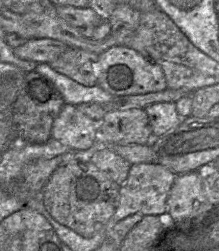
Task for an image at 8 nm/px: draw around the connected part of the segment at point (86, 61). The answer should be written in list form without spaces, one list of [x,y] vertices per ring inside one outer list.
[[[68,48],[48,63],[55,71],[87,86],[98,84],[99,55],[79,48]]]

